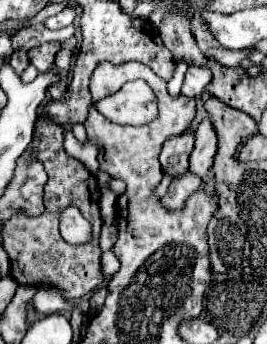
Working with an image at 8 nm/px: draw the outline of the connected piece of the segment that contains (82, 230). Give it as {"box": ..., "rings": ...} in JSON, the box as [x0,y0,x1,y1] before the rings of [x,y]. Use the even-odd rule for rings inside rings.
{"box":[60,207,92,245],"rings":[[[68,207],[60,215],[60,235],[70,245],[84,245],[92,237],[92,225],[76,207]]]}

